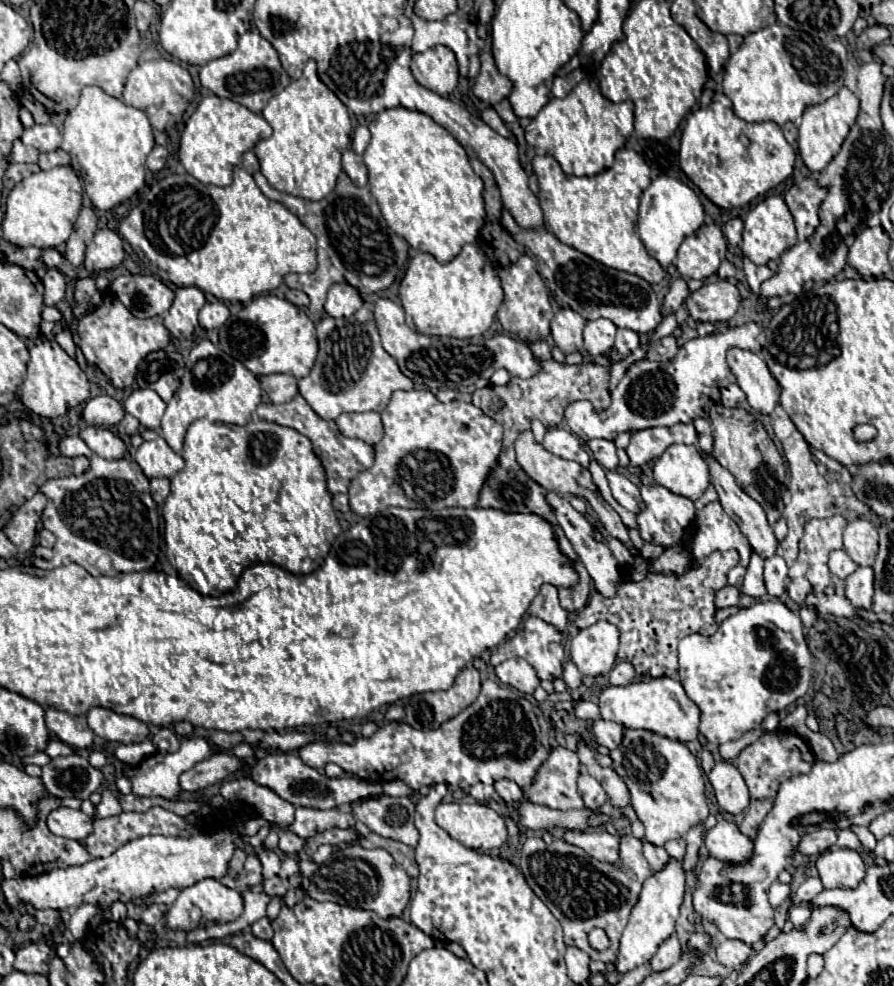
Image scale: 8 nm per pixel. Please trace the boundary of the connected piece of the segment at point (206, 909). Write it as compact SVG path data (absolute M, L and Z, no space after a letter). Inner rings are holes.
M202 879L198 883L194 883L192 887L186 887L180 891L178 899L174 901L174 905L168 909L166 921L170 929L182 929L182 931L190 931L196 929L202 923L218 923L218 921L236 921L242 915L242 895L230 887L224 887L220 881L216 879ZM194 913L200 913L200 917L196 917Z

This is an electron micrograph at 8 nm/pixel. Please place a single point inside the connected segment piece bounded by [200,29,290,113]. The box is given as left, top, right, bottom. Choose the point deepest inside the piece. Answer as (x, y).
(252, 74)

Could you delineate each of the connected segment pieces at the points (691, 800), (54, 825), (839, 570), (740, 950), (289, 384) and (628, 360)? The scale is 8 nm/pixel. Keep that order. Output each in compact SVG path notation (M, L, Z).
M624 729L622 743L610 751L610 759L614 763L612 769L630 789L632 807L646 827L646 841L652 845L680 839L708 817L702 769L684 743L666 739L664 735L654 735L652 731Z
M58 807L50 811L46 825L54 835L74 841L84 841L92 831L92 819L84 815L80 809L68 809L68 807Z
M832 551L828 559L828 567L830 567L830 573L840 579L846 579L850 573L858 569L858 565L844 551Z
M726 939L726 941L718 943L718 947L716 947L718 961L728 969L738 969L752 953L754 953L754 949L738 939Z
M266 375L260 377L260 385L272 403L286 403L298 395L298 379L292 375Z
M642 345L636 353L632 353L632 355L628 355L623 360L612 364L609 380L610 392L617 386L630 366L636 363L636 361L644 359L644 351L646 351L646 345Z

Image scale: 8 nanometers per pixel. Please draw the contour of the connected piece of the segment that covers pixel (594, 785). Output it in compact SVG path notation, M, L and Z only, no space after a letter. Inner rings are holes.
M584 771L578 777L578 791L580 791L582 799L584 799L584 805L588 809L592 809L592 811L598 809L608 799L606 797L606 791L602 789L602 785L592 775L586 775Z

